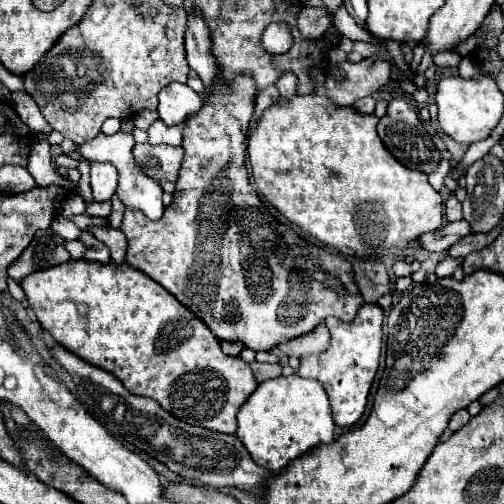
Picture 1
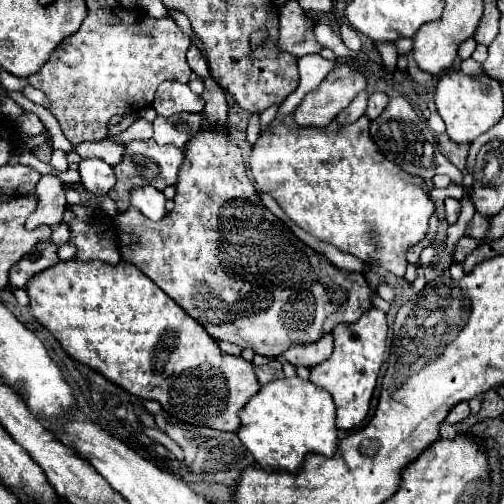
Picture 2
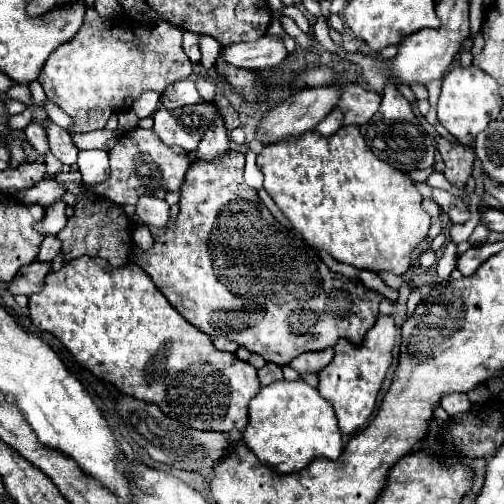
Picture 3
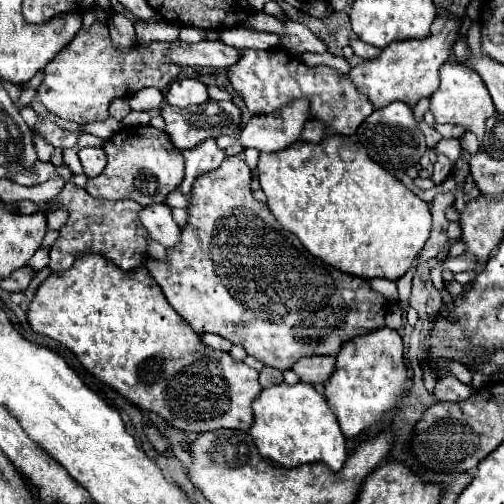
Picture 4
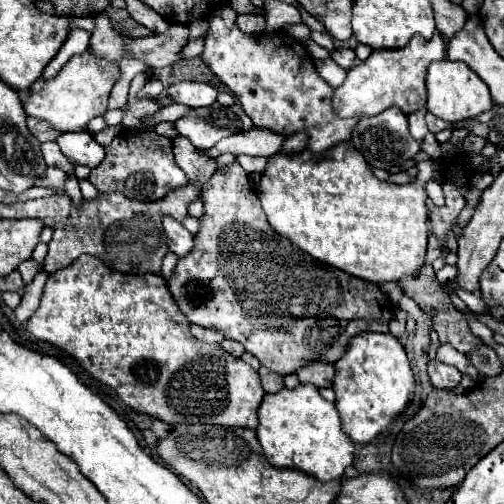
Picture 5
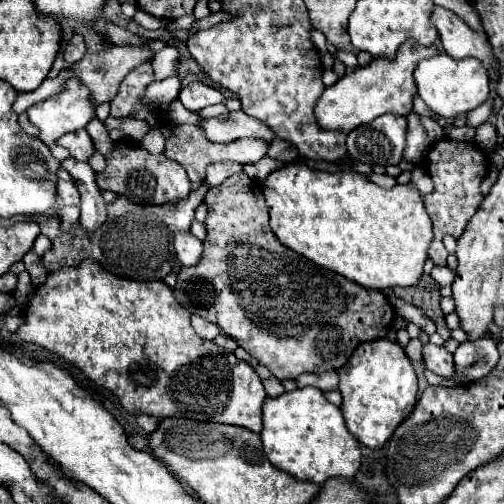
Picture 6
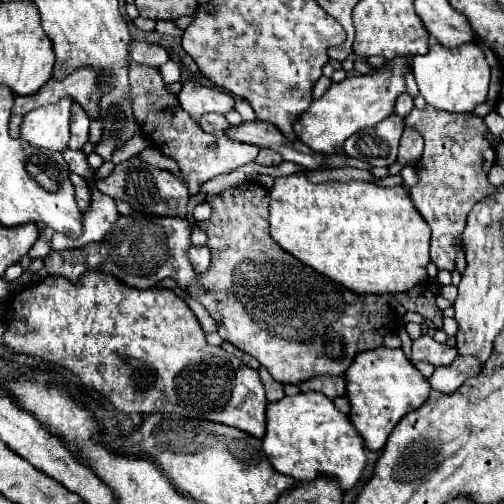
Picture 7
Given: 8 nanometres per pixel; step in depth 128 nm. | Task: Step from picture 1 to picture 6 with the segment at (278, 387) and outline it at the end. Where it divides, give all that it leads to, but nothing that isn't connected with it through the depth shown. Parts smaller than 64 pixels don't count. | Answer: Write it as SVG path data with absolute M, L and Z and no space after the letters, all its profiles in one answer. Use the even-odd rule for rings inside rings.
M308 386L308 388L284 392L276 398L266 398L262 404L262 420L264 420L264 428L260 432L260 438L262 438L264 454L278 470L284 470L298 480L306 480L314 484L324 484L328 478L336 478L336 476L352 480L354 474L358 472L360 462L362 462L360 444L348 432L340 408L330 404L318 388Z

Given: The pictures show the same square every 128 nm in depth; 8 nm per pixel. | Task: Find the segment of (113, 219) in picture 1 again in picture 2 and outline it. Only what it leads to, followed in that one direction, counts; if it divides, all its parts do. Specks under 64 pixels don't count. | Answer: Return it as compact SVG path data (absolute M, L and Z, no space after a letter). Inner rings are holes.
M146 140L146 142L130 142L126 144L126 156L124 160L114 166L114 172L116 172L116 186L108 192L108 196L116 202L116 208L118 212L126 212L128 208L128 196L130 196L130 188L132 186L154 186L158 190L164 190L166 186L172 186L176 184L176 178L178 178L178 168L182 164L182 150L176 148L176 146L158 146L154 140Z

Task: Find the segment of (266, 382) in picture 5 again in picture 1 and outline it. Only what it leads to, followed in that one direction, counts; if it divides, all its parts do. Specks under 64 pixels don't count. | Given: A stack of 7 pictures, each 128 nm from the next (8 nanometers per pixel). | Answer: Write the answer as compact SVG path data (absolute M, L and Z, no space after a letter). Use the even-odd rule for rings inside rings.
M256 360L250 366L252 366L252 372L254 372L254 376L256 376L258 382L264 382L268 378L278 378L280 370L282 370L280 364L260 364Z

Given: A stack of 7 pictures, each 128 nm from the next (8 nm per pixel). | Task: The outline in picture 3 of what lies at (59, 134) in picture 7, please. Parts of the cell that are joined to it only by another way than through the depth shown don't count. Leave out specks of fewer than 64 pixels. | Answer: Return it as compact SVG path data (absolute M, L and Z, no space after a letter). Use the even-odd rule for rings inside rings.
M88 8L78 34L48 56L38 82L52 102L76 118L72 134L102 130L112 110L124 112L140 94L162 92L168 84L192 74L190 60L182 50L182 34L182 28L164 20L148 28L130 16L102 18L94 8Z

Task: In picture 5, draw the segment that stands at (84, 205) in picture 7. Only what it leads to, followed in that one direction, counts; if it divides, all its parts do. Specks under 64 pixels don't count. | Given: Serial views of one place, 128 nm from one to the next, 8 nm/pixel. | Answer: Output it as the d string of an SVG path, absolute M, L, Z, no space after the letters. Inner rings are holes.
M46 168L46 174L36 178L36 186L54 186L58 192L64 192L64 182L66 182L66 172L60 168Z

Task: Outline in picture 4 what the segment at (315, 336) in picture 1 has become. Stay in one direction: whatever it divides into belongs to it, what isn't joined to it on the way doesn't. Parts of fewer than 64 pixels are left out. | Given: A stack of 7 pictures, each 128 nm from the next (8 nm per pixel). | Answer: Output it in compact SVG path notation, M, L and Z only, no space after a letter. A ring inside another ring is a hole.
M306 356L300 358L292 366L292 370L300 376L302 382L316 384L316 382L326 382L332 376L334 364L336 364L334 356Z

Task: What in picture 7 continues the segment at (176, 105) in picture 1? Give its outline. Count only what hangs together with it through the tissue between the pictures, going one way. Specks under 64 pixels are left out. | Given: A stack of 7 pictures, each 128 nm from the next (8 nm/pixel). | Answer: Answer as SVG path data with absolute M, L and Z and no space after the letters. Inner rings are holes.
M186 82L182 92L178 94L182 110L186 110L192 120L200 120L202 114L216 112L216 114L226 114L234 108L234 98L220 90L220 88L208 88L198 82Z

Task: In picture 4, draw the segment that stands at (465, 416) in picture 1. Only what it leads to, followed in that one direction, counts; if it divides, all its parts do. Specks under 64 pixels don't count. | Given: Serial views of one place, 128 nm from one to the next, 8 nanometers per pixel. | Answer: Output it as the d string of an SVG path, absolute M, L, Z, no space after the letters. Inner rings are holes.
M442 374L440 380L436 382L434 396L442 402L462 402L472 394L472 388L462 384L454 374Z

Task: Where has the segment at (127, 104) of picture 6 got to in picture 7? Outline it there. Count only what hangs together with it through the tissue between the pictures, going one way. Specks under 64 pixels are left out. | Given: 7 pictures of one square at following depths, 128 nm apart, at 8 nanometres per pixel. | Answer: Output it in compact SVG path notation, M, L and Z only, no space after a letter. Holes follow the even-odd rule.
M130 64L128 68L130 78L130 100L132 100L132 112L136 122L140 122L142 132L148 136L152 146L156 146L160 152L164 152L168 158L172 158L178 168L182 170L186 178L186 186L190 194L198 194L200 186L208 182L210 178L218 174L232 172L244 164L250 164L256 160L260 148L244 142L234 142L230 138L216 138L212 134L206 134L198 122L194 122L178 104L178 98L174 94L168 94L164 88L164 80L156 68L142 66L142 64Z

